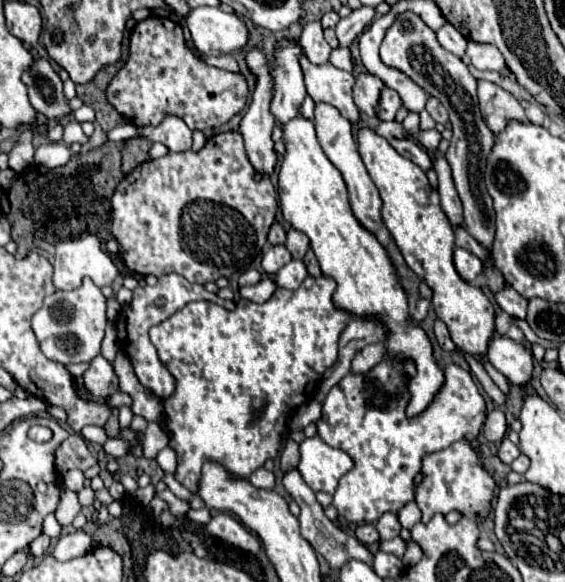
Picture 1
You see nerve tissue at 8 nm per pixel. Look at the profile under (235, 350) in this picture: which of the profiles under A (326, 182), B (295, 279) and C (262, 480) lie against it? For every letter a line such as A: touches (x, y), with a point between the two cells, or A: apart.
A: touches (333, 295)
B: touches (293, 289)
C: touches (254, 471)

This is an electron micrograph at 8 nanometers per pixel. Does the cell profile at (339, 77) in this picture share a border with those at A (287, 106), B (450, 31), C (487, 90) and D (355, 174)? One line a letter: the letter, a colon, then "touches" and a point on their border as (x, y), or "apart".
A: touches (302, 73)
B: apart
C: apart
D: touches (336, 109)

